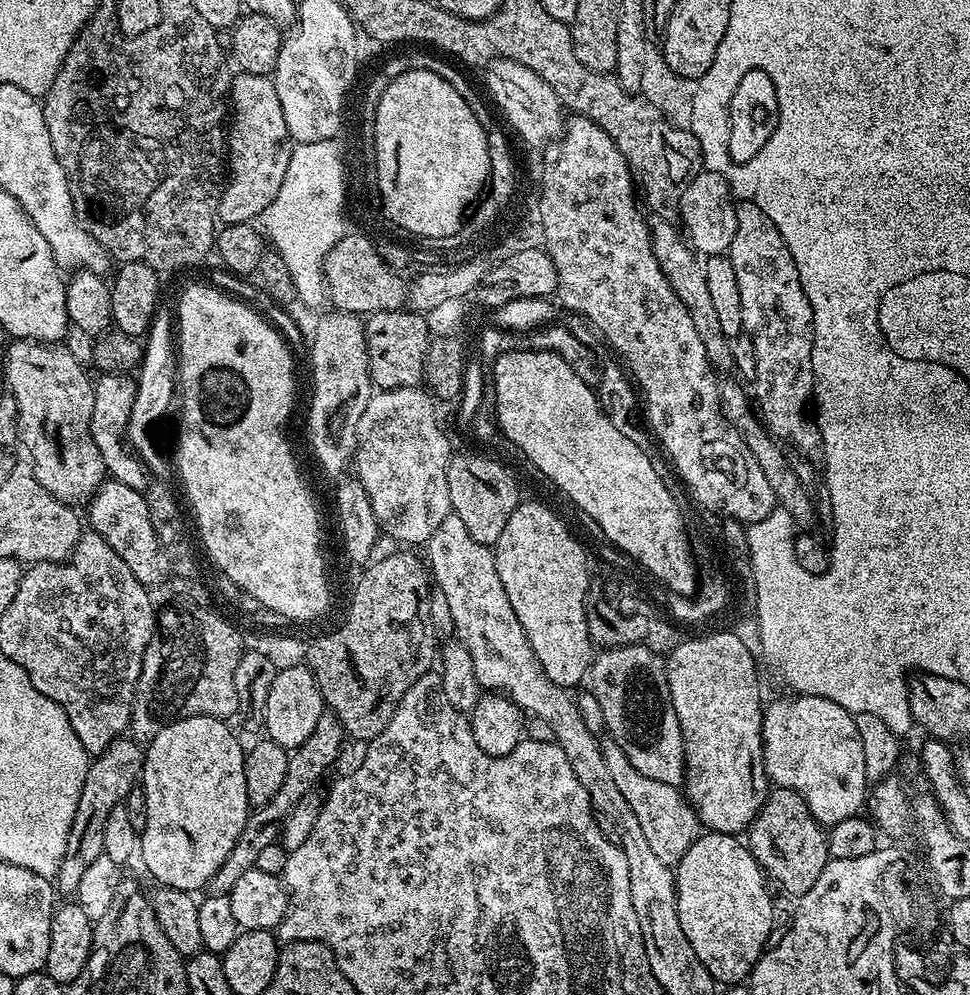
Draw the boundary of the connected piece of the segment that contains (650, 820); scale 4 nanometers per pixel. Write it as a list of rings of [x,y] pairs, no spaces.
[[[601,735],[599,742],[606,767],[614,777],[614,783],[622,793],[622,798],[626,798],[626,802],[630,802],[630,806],[634,809],[634,815],[637,816],[646,839],[650,841],[655,856],[661,862],[675,866],[682,858],[682,854],[686,854],[686,850],[690,850],[690,846],[702,835],[700,819],[689,804],[687,795],[677,785],[646,778],[646,774],[634,770],[630,758],[626,758],[626,750],[622,750],[622,746],[618,746],[618,742],[614,742],[612,736]]]

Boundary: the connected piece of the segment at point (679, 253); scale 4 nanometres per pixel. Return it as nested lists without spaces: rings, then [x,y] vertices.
[[[656,218],[651,221],[650,227],[654,258],[658,258],[658,266],[662,266],[662,274],[666,274],[666,282],[670,282],[682,306],[686,306],[690,314],[690,322],[694,322],[694,331],[698,334],[698,338],[702,338],[702,346],[706,346],[708,361],[711,362],[713,369],[724,374],[731,373],[734,369],[732,341],[722,332],[717,311],[713,309],[713,299],[710,298],[701,257],[697,255],[692,245],[682,235],[681,229],[673,221]]]

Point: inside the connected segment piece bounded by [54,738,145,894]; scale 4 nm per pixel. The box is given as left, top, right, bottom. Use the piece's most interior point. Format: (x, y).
(111, 776)

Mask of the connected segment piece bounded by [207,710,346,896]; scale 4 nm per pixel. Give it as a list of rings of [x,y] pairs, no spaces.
[[[330,710],[318,718],[318,726],[314,726],[314,734],[302,742],[302,746],[291,749],[288,753],[288,765],[286,766],[286,778],[282,781],[282,786],[278,786],[278,794],[270,798],[270,802],[253,807],[246,818],[246,826],[242,826],[242,834],[238,834],[238,842],[234,842],[234,850],[226,854],[226,862],[218,866],[218,874],[210,878],[207,891],[214,896],[229,896],[234,890],[234,886],[243,876],[246,870],[256,867],[262,850],[266,846],[277,843],[280,827],[284,824],[284,819],[303,802],[308,796],[308,791],[319,782],[324,776],[324,771],[335,762],[340,756],[340,743],[346,740],[346,733],[342,722]]]

